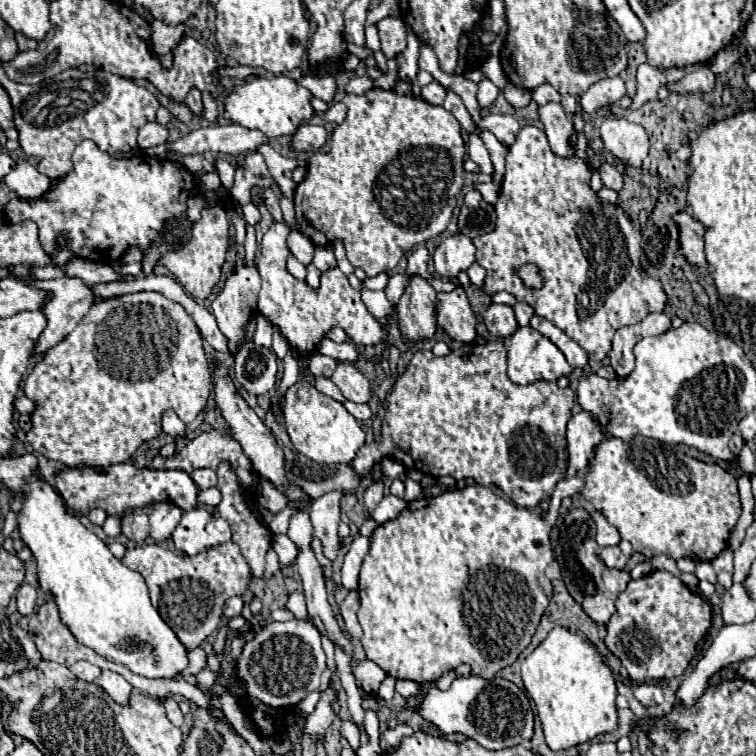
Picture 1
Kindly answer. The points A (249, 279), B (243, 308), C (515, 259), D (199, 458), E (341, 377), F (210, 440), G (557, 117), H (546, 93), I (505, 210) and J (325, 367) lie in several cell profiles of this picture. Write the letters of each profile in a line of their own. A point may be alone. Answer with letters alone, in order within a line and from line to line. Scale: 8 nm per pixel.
A B
C I
D F
E
G
H
J

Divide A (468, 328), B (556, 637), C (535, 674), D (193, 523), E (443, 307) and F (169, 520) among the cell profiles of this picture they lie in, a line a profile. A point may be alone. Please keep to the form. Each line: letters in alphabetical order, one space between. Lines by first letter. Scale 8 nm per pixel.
A E
B C
D
F

